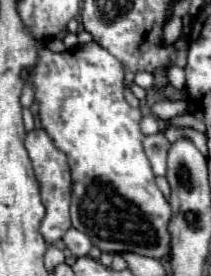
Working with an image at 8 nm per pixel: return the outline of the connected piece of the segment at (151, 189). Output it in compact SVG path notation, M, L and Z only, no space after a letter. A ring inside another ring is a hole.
M96 43L82 45L82 49L52 53L40 51L40 61L32 75L24 73L34 85L36 101L40 103L42 127L54 139L54 145L66 153L72 173L72 227L86 233L92 243L106 253L138 253L144 257L166 259L170 255L168 223L172 209L156 187L156 177L150 169L150 161L144 153L140 131L142 113L132 109L124 99L124 67L122 63Z

